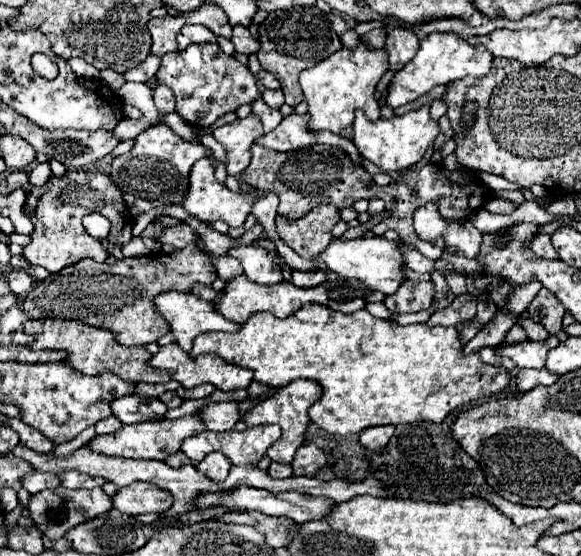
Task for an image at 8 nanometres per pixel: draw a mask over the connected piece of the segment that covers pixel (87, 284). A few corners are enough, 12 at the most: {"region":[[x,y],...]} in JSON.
{"region":[[195,245],[115,265],[81,259],[21,301],[125,347],[167,333],[151,299],[211,285]]}

